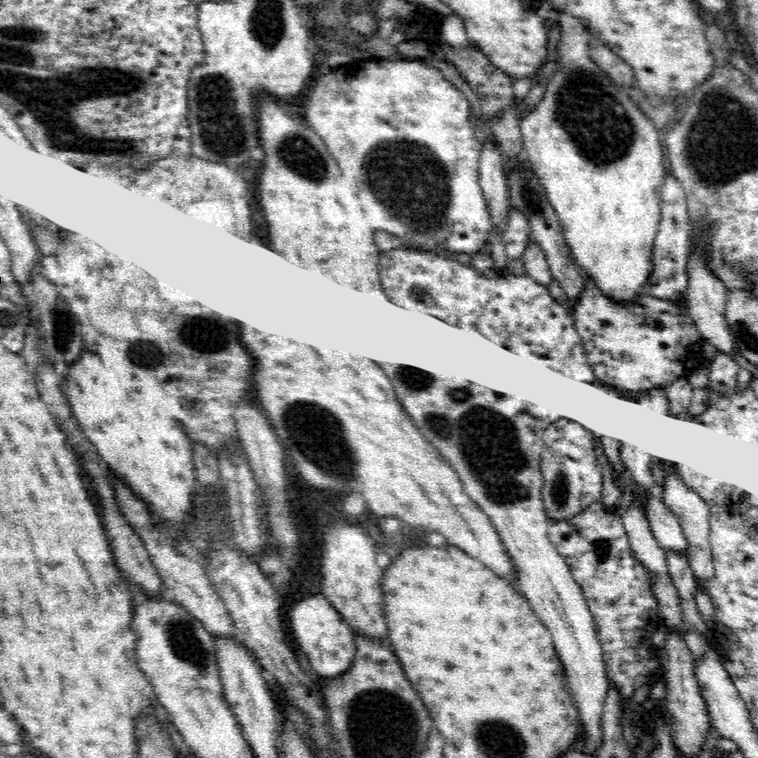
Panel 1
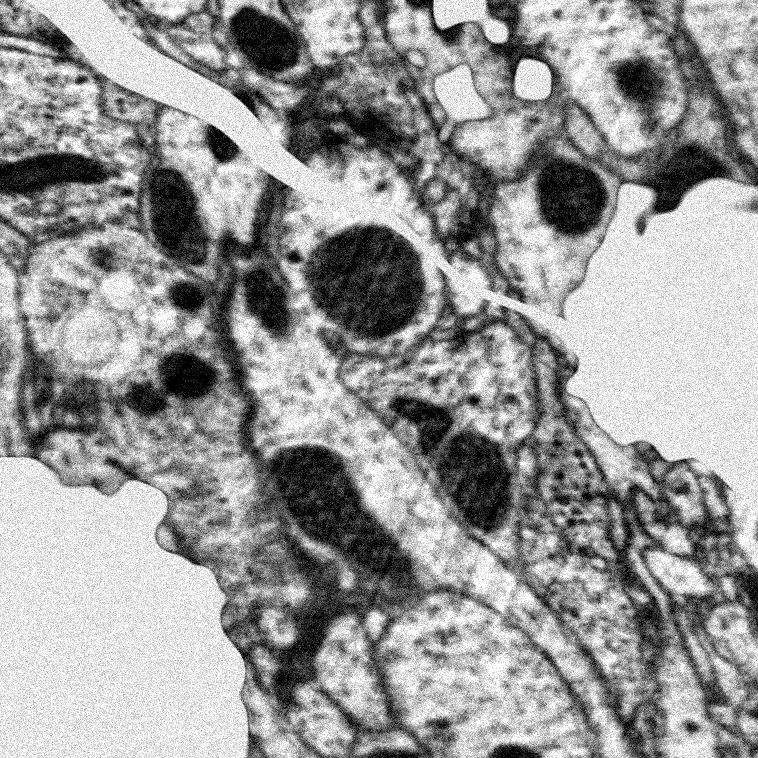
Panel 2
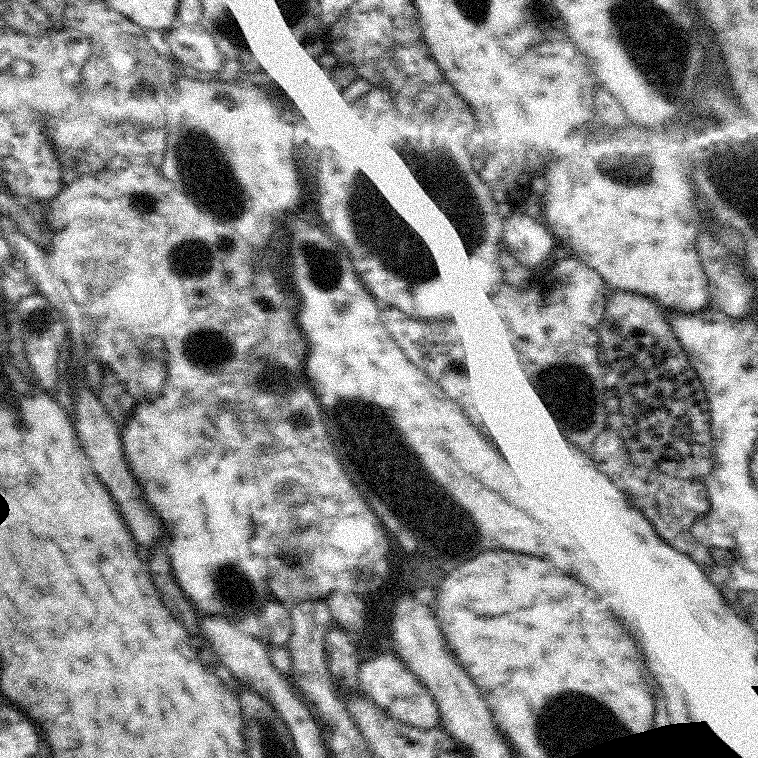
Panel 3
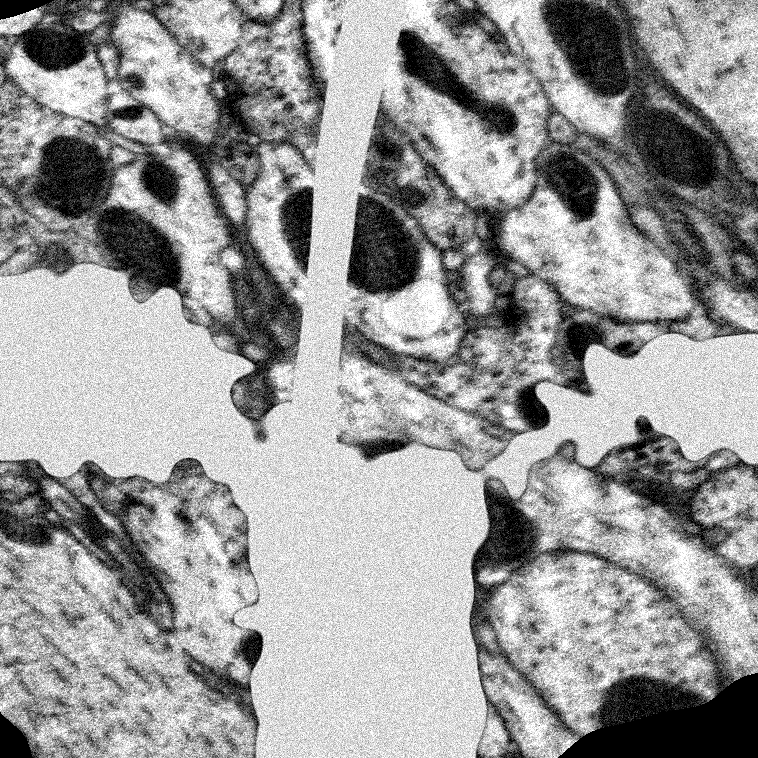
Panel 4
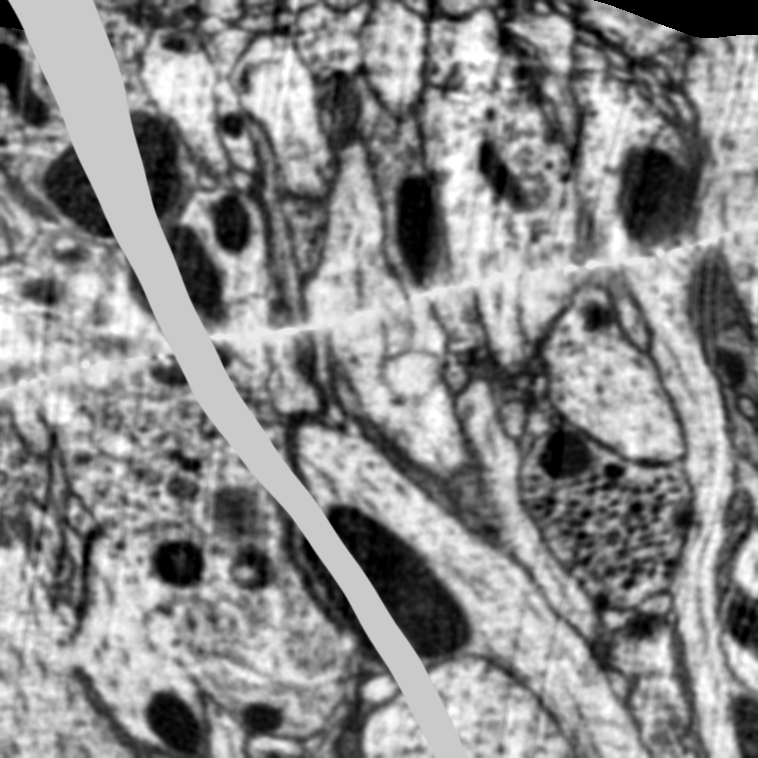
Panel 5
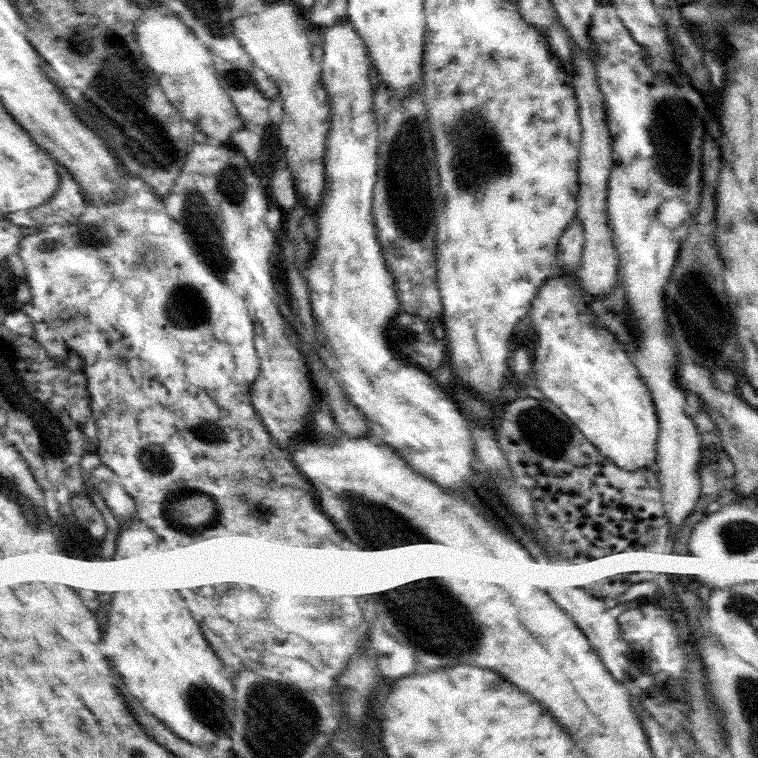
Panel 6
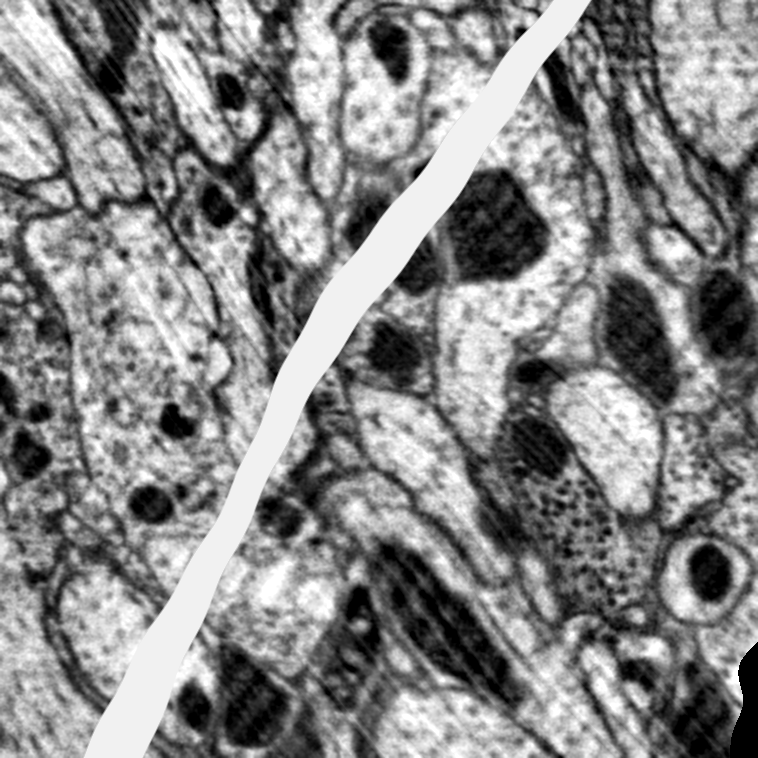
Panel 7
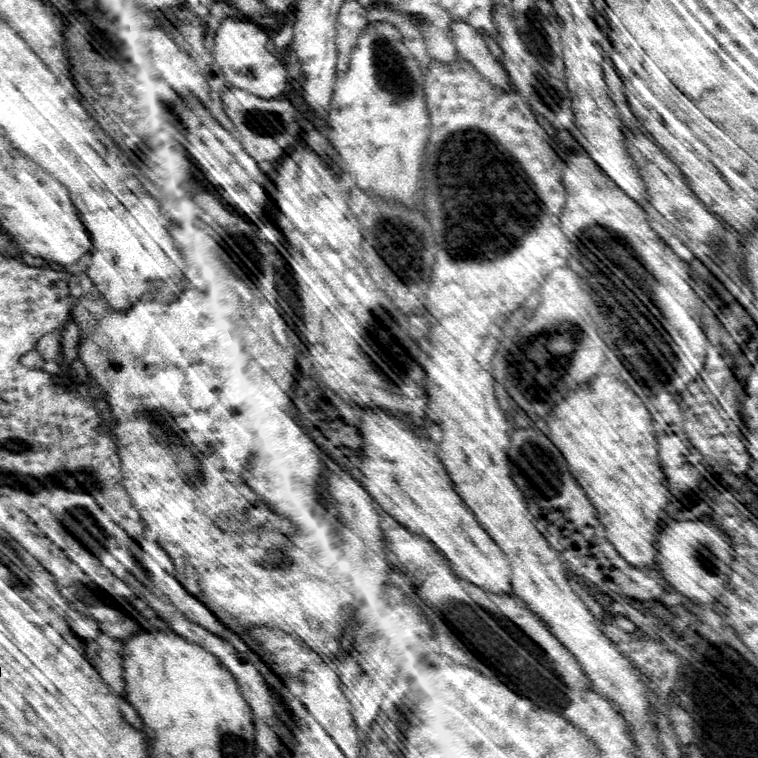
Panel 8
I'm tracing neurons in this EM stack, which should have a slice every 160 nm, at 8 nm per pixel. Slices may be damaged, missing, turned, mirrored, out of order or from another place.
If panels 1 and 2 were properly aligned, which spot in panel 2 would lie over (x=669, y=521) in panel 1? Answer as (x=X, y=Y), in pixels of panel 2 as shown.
(x=650, y=548)

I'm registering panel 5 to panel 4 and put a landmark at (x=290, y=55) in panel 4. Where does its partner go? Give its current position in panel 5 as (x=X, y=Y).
(x=400, y=94)

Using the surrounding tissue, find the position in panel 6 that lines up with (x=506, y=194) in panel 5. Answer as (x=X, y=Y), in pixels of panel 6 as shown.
(x=508, y=119)

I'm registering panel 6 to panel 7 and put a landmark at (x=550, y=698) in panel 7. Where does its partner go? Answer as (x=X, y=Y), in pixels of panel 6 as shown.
(x=552, y=679)

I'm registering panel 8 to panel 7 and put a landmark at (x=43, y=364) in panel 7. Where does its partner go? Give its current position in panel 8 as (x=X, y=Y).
(x=65, y=419)

